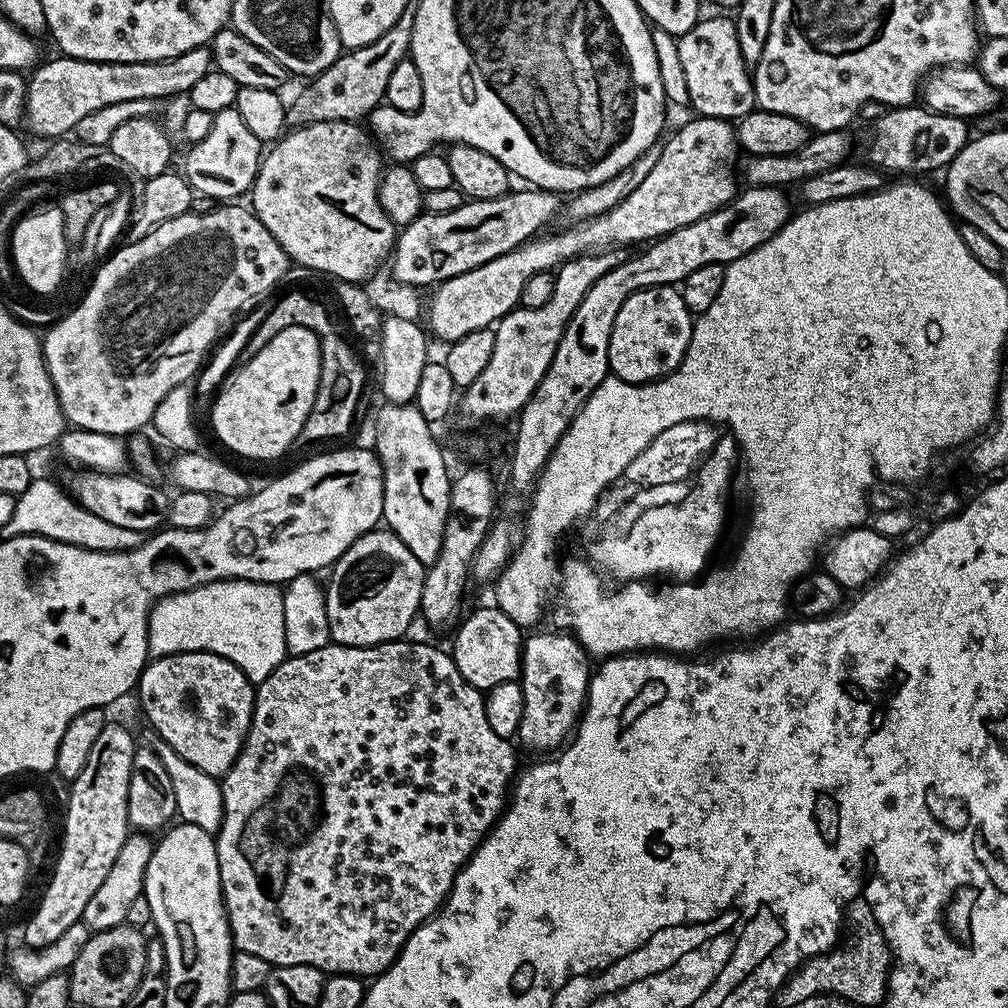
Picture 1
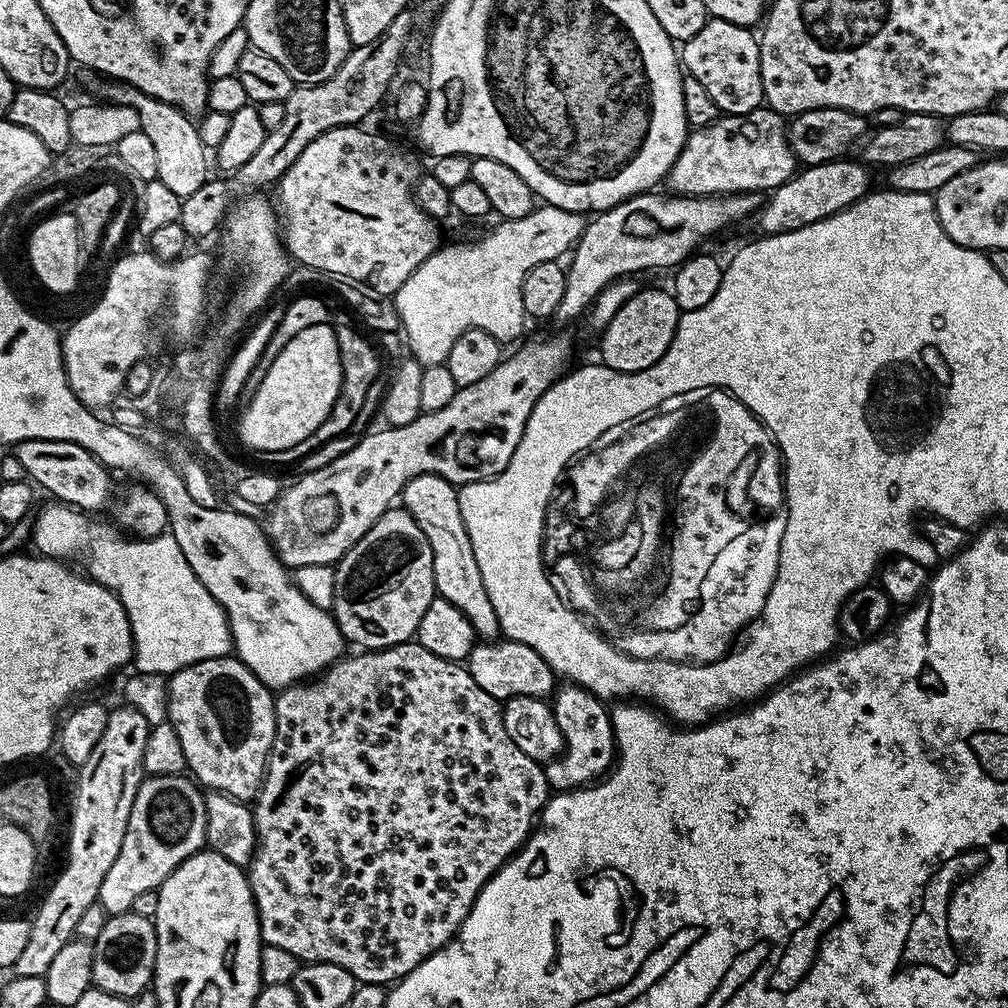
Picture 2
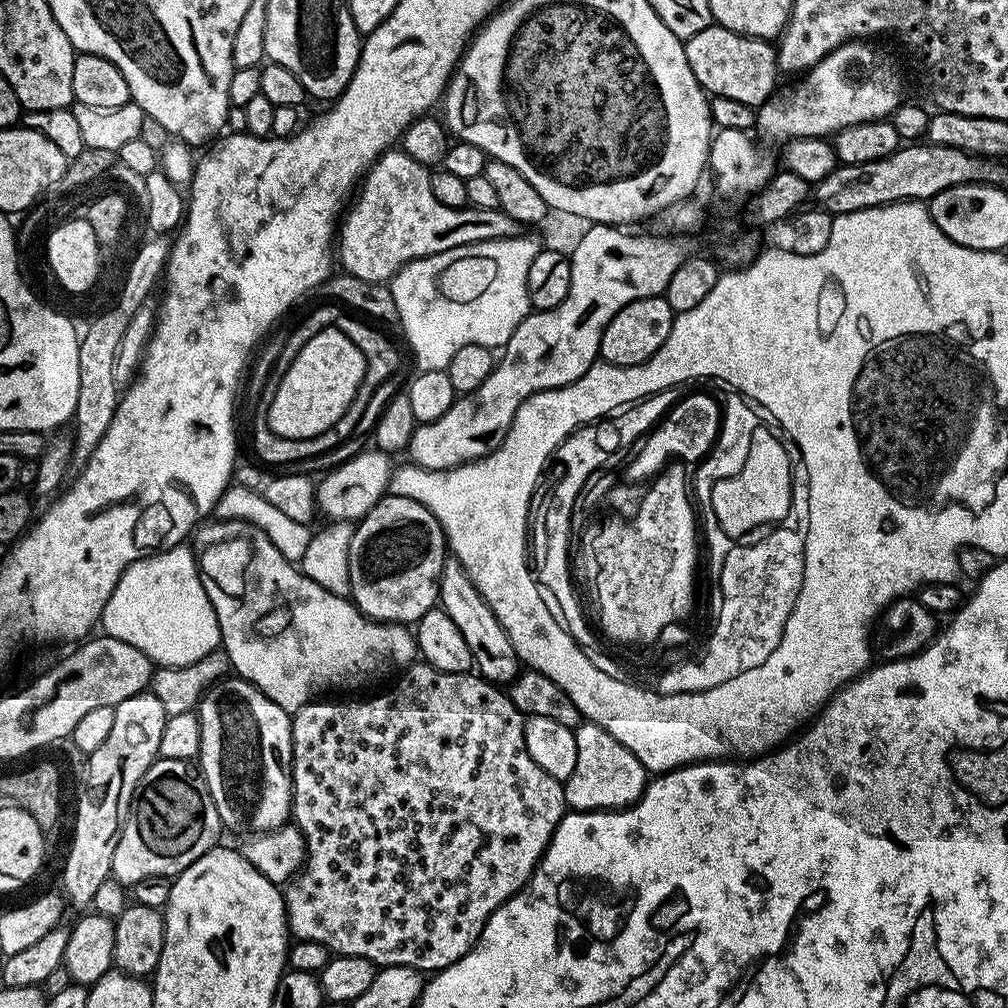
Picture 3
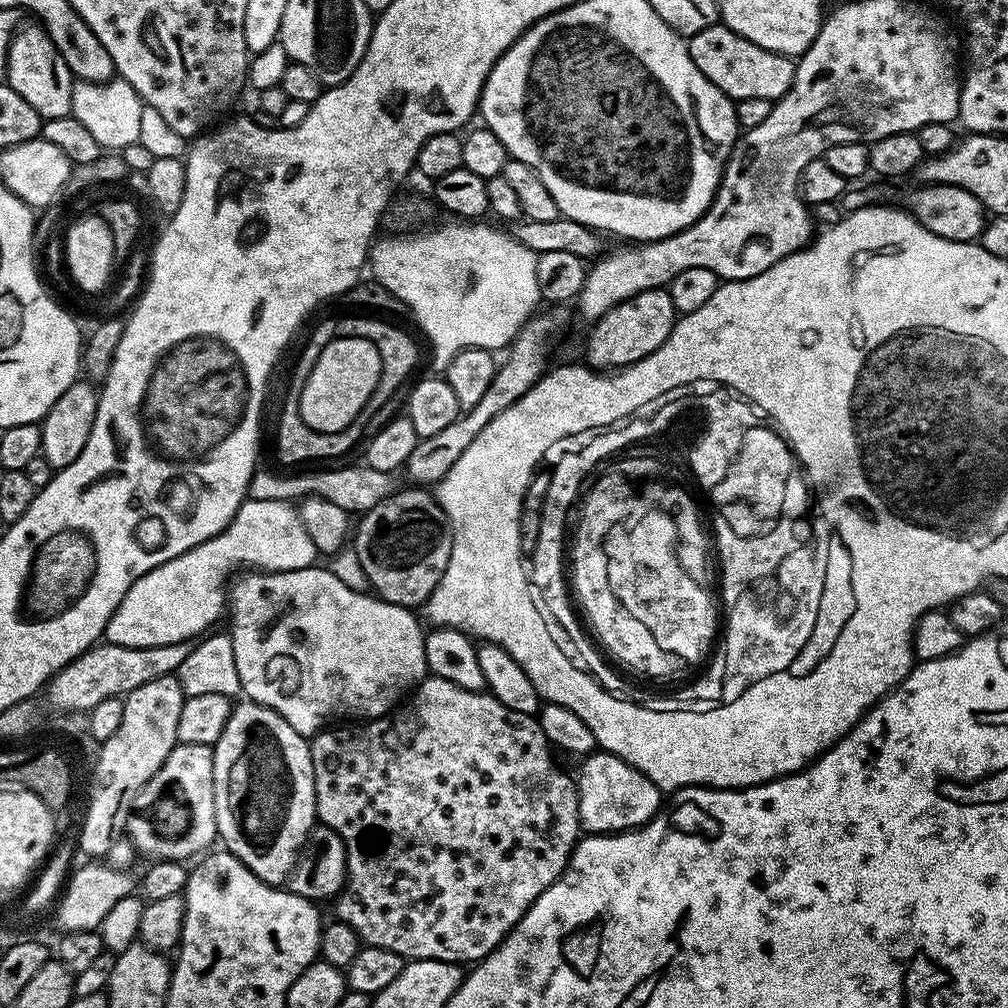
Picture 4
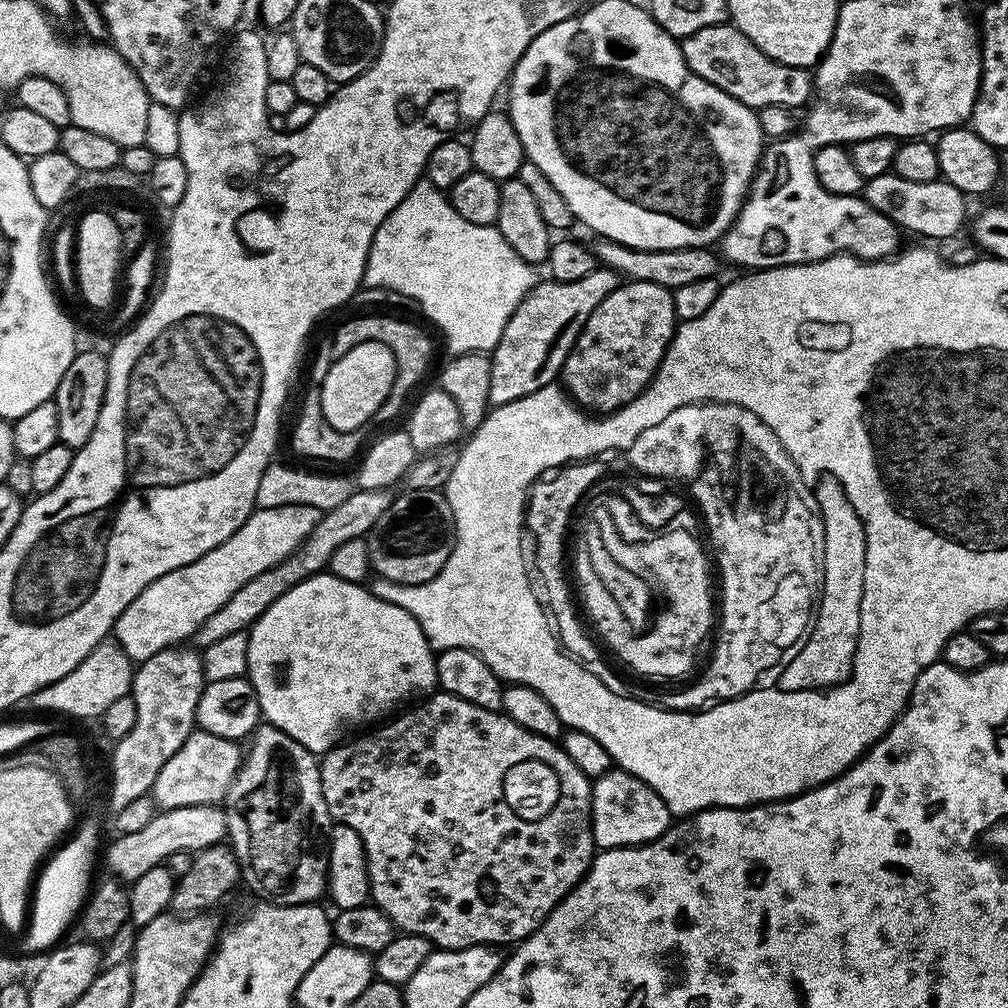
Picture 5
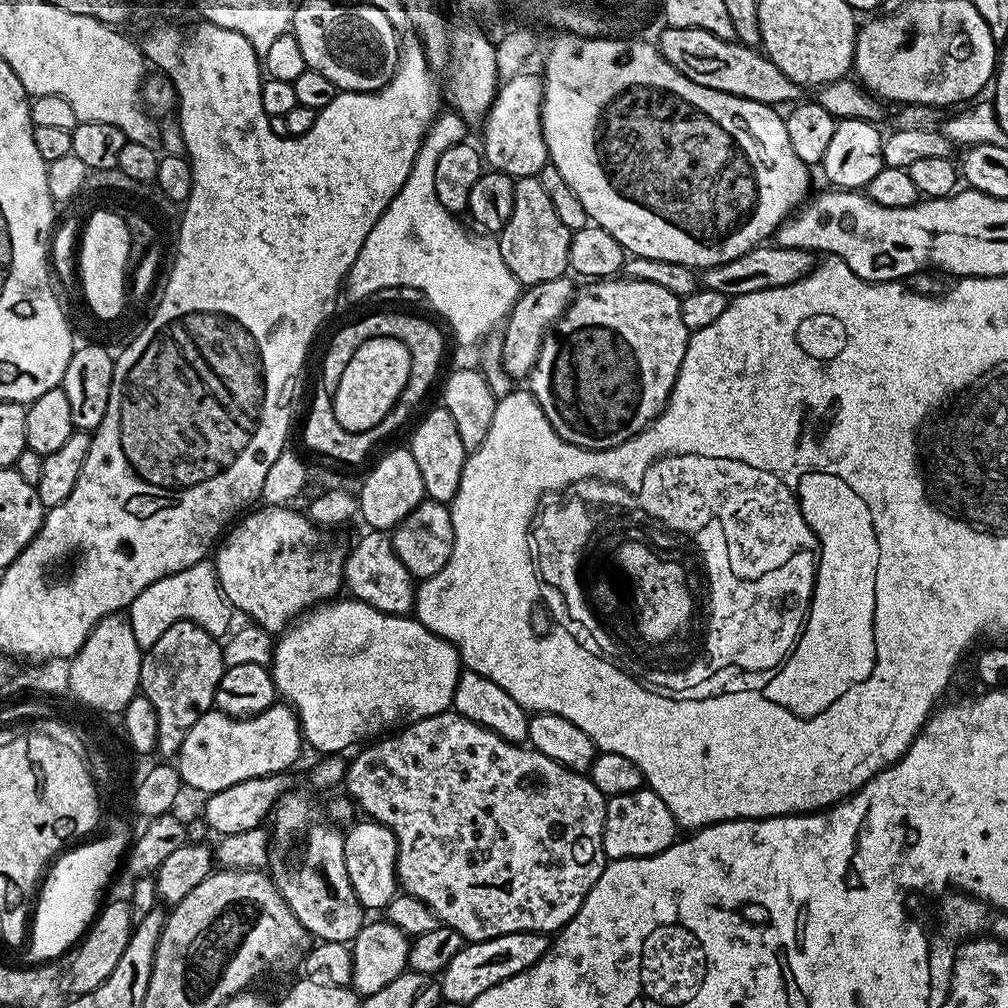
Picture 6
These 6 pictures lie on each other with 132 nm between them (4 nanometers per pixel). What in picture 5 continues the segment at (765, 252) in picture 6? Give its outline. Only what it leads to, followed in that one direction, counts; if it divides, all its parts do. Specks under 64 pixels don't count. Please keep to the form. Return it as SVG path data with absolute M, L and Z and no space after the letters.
M596 238L593 241L590 247L597 261L603 267L614 270L621 278L627 278L629 281L641 280L650 282L654 286L675 290L678 286L686 286L689 282L698 282L698 278L716 276L718 272L716 270L717 253L711 247L646 250L645 248L631 248L603 238Z

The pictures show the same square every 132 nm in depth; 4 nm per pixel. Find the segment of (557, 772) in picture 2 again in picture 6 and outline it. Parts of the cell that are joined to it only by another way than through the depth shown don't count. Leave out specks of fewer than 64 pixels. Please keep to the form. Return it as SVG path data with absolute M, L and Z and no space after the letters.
M641 786L630 794L607 797L602 846L609 861L657 856L677 843L676 832L678 833L676 819L670 814L666 802L662 802L662 798L658 798L658 794L651 788Z

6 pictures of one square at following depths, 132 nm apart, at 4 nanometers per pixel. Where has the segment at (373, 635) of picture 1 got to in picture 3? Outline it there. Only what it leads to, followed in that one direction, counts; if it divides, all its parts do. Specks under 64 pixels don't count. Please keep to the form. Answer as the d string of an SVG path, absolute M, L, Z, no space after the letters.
M385 494L380 501L374 505L367 514L355 525L352 541L350 542L350 550L348 551L348 565L350 566L350 586L352 587L350 599L363 616L369 620L375 620L378 624L402 624L405 626L415 625L416 621L421 620L429 610L437 607L438 597L440 595L440 575L444 569L446 559L446 530L438 522L438 518L434 518L434 514L430 510L426 510L426 506L422 506L422 502L414 502L412 496L398 496L395 494Z

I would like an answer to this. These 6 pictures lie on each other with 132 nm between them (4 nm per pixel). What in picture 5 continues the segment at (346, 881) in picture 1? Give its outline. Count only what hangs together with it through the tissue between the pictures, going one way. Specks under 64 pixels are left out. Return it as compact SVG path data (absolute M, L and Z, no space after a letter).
M443 690L433 691L417 704L420 705L410 709L405 716L397 715L388 722L393 724L385 723L380 726L385 728L365 731L360 734L365 736L341 742L323 753L320 777L328 815L335 823L350 826L350 830L362 838L364 857L368 863L371 903L383 910L401 933L426 938L437 949L472 947L475 944L515 945L532 933L539 932L540 923L578 887L592 865L592 857L597 851L596 843L592 841L592 780L582 774L574 762L570 762L555 739L539 736L518 726L518 722L505 716L503 711L482 710L482 706L474 706L474 702L466 702L466 698L458 698Z

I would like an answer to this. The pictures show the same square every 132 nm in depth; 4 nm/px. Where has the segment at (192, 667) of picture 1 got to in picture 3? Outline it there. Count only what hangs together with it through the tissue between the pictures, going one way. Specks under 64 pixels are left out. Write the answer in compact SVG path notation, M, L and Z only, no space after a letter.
M223 678L200 697L198 703L202 742L198 767L210 790L225 829L243 834L273 832L289 823L292 814L292 716L282 710L249 680Z

